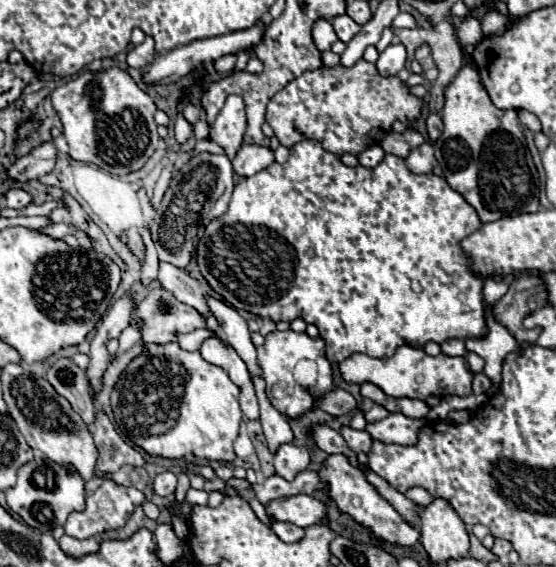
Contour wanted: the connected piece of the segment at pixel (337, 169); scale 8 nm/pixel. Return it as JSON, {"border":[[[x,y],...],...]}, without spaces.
{"border":[[[307,140],[291,148],[291,156],[285,164],[273,162],[269,168],[249,178],[241,178],[235,184],[229,210],[205,226],[203,238],[197,244],[195,260],[207,284],[223,298],[225,304],[233,306],[235,310],[245,310],[257,318],[271,318],[273,322],[293,322],[295,318],[301,318],[307,324],[315,324],[321,338],[325,340],[325,356],[331,364],[339,364],[355,352],[363,352],[373,358],[391,358],[395,350],[405,344],[423,348],[427,342],[443,344],[449,338],[465,340],[485,334],[485,302],[481,296],[483,282],[481,276],[473,272],[471,258],[461,248],[461,240],[479,230],[479,226],[481,220],[475,208],[457,190],[453,190],[445,178],[439,178],[435,174],[417,176],[407,170],[403,158],[393,154],[385,154],[385,158],[375,168],[349,168],[339,160],[339,156],[323,150],[319,142]]]}

